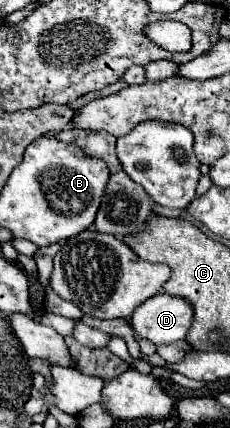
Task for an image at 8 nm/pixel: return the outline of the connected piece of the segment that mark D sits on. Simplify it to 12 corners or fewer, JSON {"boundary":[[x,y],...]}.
{"boundary":[[158,293],[132,313],[140,337],[158,345],[184,339],[194,309]]}

